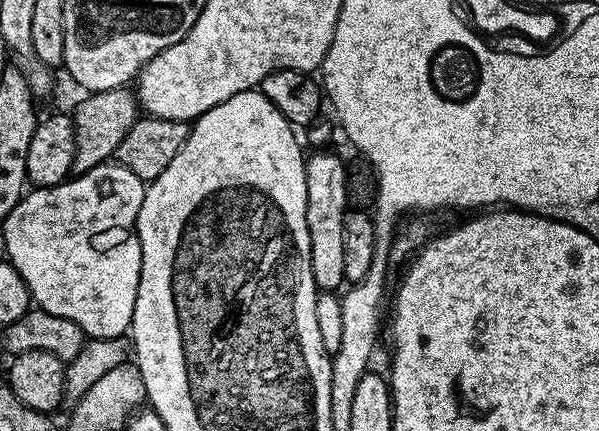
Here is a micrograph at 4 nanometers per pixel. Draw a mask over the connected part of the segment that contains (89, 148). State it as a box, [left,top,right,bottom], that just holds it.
[71,87,141,175]

